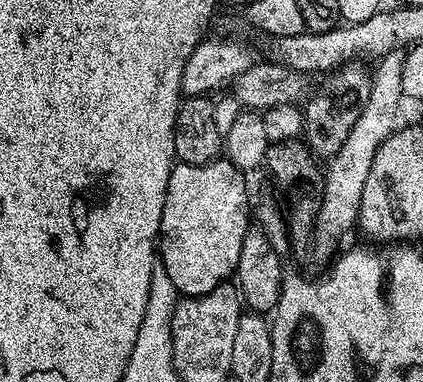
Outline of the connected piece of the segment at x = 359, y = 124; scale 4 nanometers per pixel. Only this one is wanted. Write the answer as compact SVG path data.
M398 49L376 60L371 74L371 97L367 97L367 105L363 105L363 113L359 113L359 121L355 121L355 129L351 129L351 137L343 141L343 149L328 160L324 168L325 192L321 198L321 208L317 214L317 224L313 227L312 258L328 264L338 254L342 246L341 238L357 227L357 214L361 208L363 185L367 182L367 173L371 173L371 161L375 161L375 153L387 137L398 130L397 114L403 104L403 65L406 52Z

